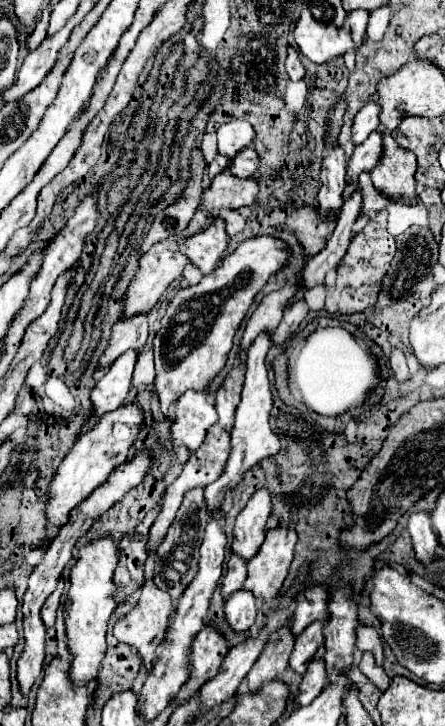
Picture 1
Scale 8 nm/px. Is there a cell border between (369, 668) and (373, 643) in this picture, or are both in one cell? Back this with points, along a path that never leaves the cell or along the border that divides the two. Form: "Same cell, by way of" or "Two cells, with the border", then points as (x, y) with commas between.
Two cells, with the border (363, 651), (372, 652), (372, 654), (374, 654), (376, 664), (378, 664), (378, 666), (383, 667)

